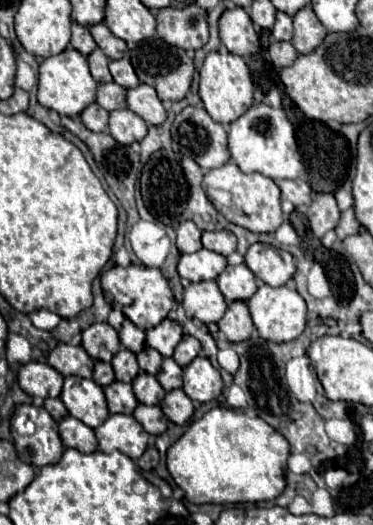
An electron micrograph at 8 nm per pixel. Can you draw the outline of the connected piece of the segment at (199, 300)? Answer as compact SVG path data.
M200 281L192 283L184 289L184 311L188 317L198 319L202 323L218 323L226 311L226 301L218 291L216 281Z

